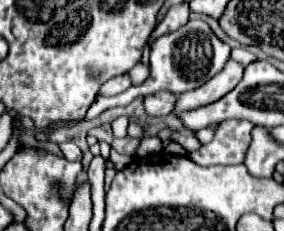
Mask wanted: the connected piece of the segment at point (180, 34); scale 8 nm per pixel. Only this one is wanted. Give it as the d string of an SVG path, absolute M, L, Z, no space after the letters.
M189 19L187 25L177 31L165 33L151 43L151 75L143 85L130 86L124 92L113 97L113 103L131 103L137 95L151 95L161 89L167 89L175 95L201 87L213 75L221 71L221 67L229 59L231 47L215 37L211 27L203 19Z

